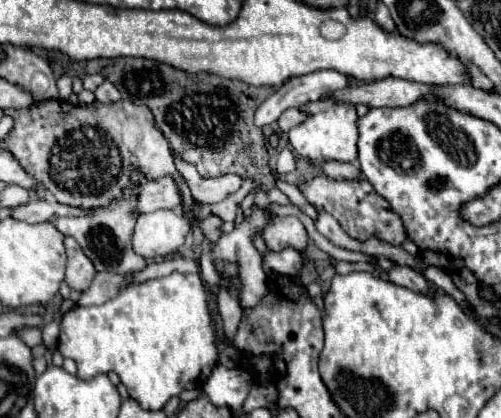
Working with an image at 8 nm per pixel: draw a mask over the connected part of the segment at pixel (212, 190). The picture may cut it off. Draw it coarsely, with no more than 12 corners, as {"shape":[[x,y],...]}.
{"shape":[[177,153],[174,162],[192,197],[220,203],[236,193],[244,179],[234,173],[202,177]]}

